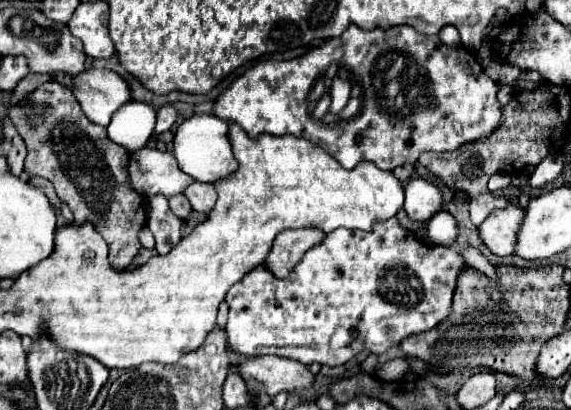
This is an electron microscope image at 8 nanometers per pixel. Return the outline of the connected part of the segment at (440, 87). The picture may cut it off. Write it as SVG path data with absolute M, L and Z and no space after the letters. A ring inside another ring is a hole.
M349 25L341 37L329 39L297 59L261 61L247 69L215 99L213 115L227 123L237 123L249 137L261 133L303 137L325 149L345 169L355 169L357 163L371 161L379 169L393 171L399 165L415 163L423 151L447 153L465 143L487 139L503 123L503 107L497 101L497 91L499 83L485 75L475 53L463 45L447 47L437 35L429 37L417 33L407 25L387 31L363 31ZM389 47L409 55L417 63L421 73L425 73L427 95L437 101L437 105L431 107L417 107L403 121L393 121L388 111L381 110L373 87L373 69L381 55L389 55ZM329 67L347 67L361 85L365 85L361 113L349 121L321 123L313 117L315 99L311 99L311 93Z

